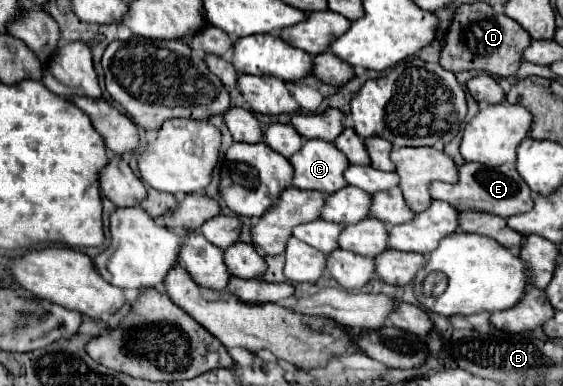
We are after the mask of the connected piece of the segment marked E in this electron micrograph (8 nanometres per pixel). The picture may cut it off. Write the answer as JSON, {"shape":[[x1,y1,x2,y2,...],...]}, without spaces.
{"shape":[[466,162,466,164,458,166,458,182,456,184,432,182,428,186,428,192,434,200,444,200,458,212,480,210,480,212,508,218,514,214,528,212,532,208,532,192,528,190,528,184,516,174,516,168,510,164,484,166,478,162]]}

